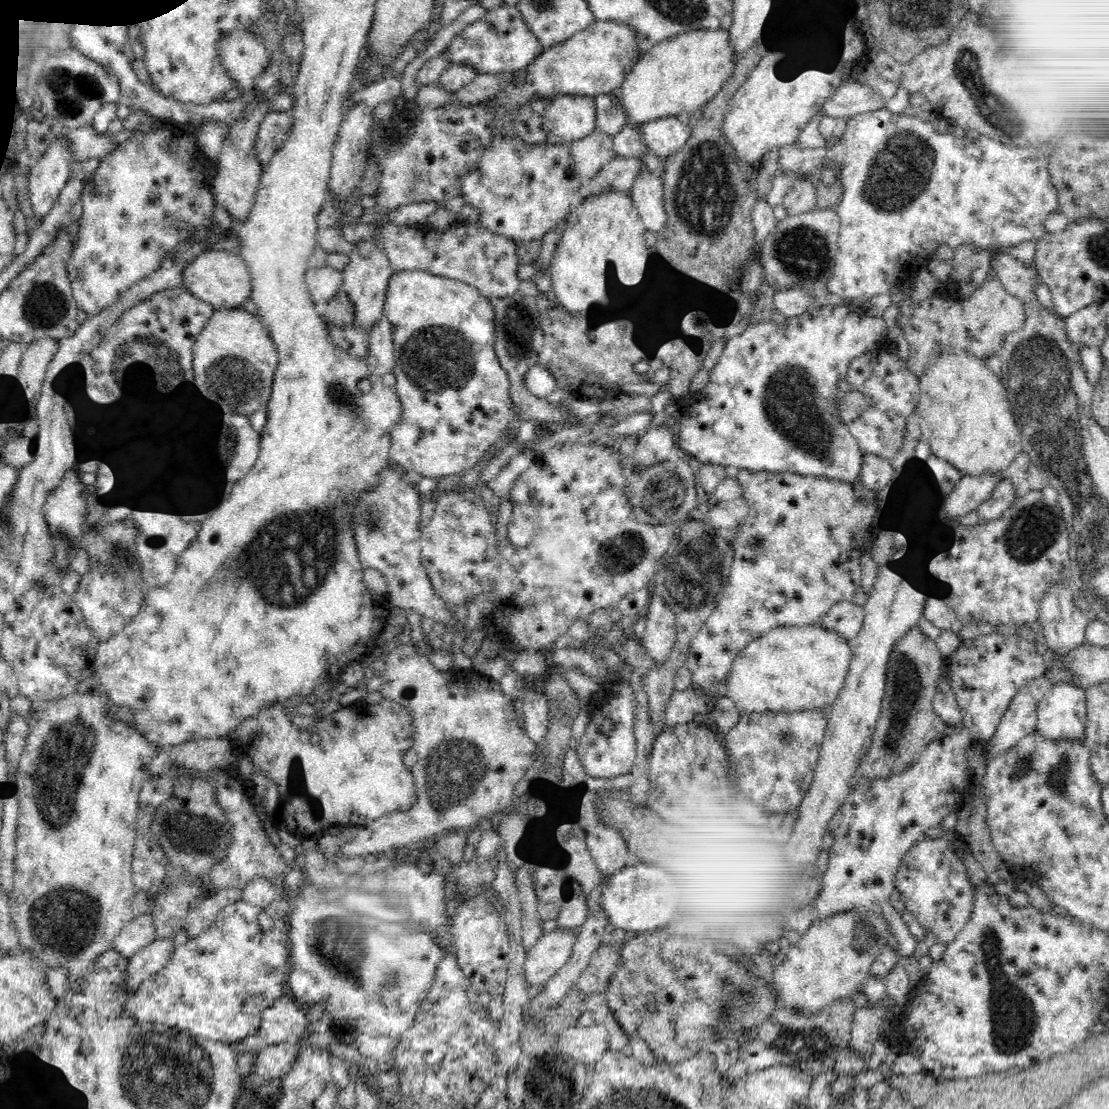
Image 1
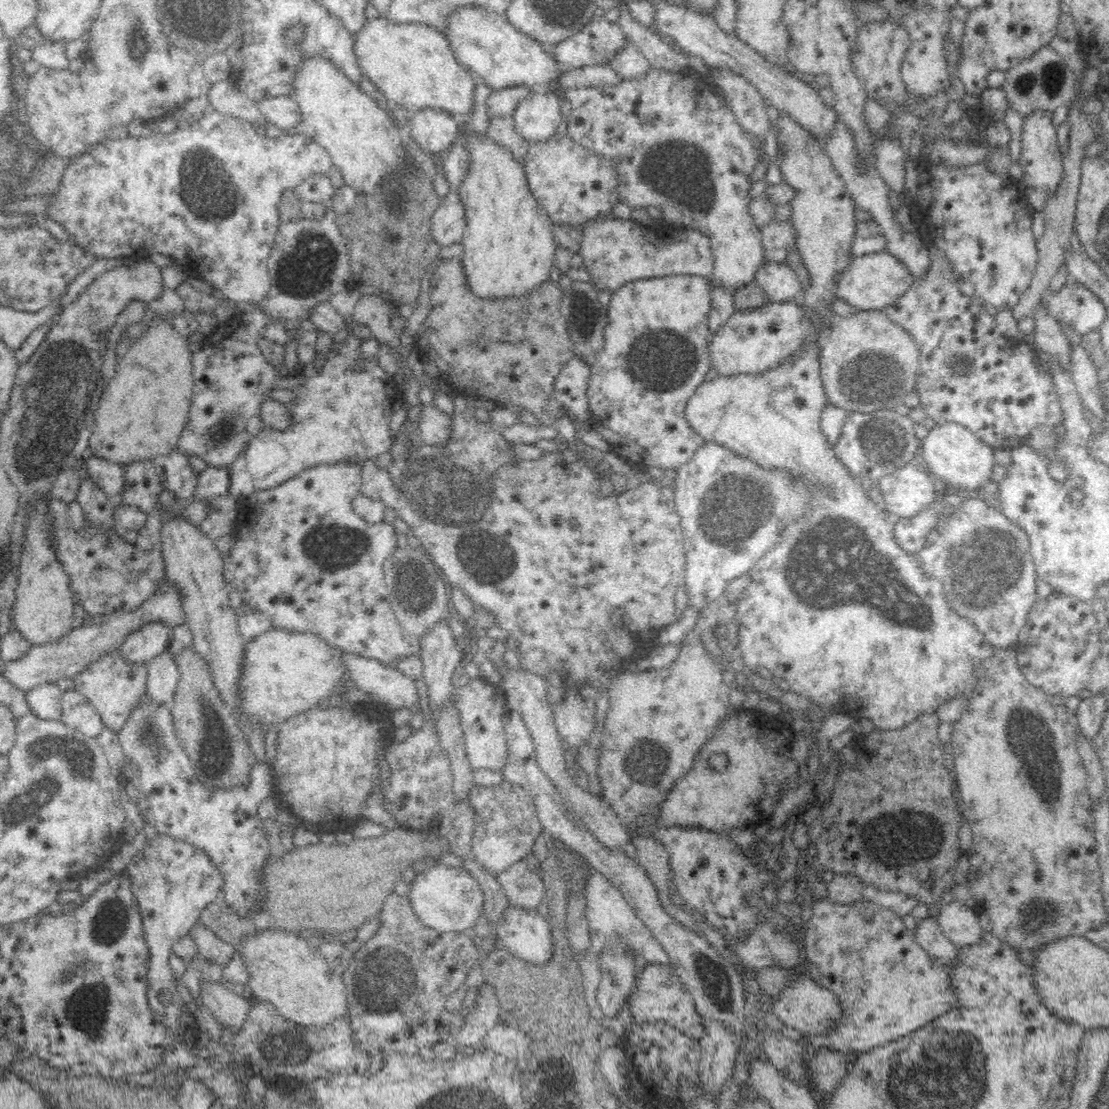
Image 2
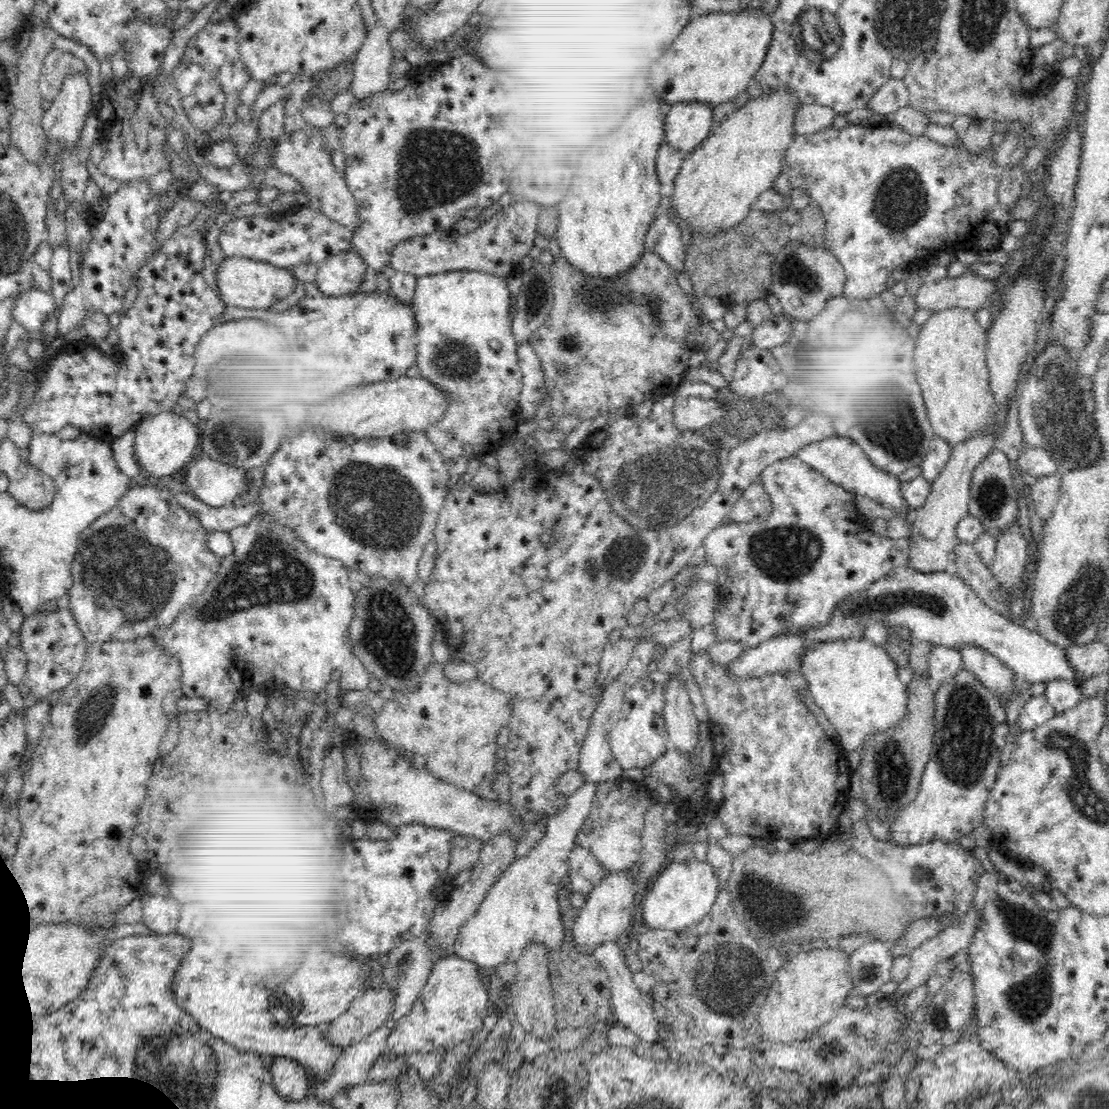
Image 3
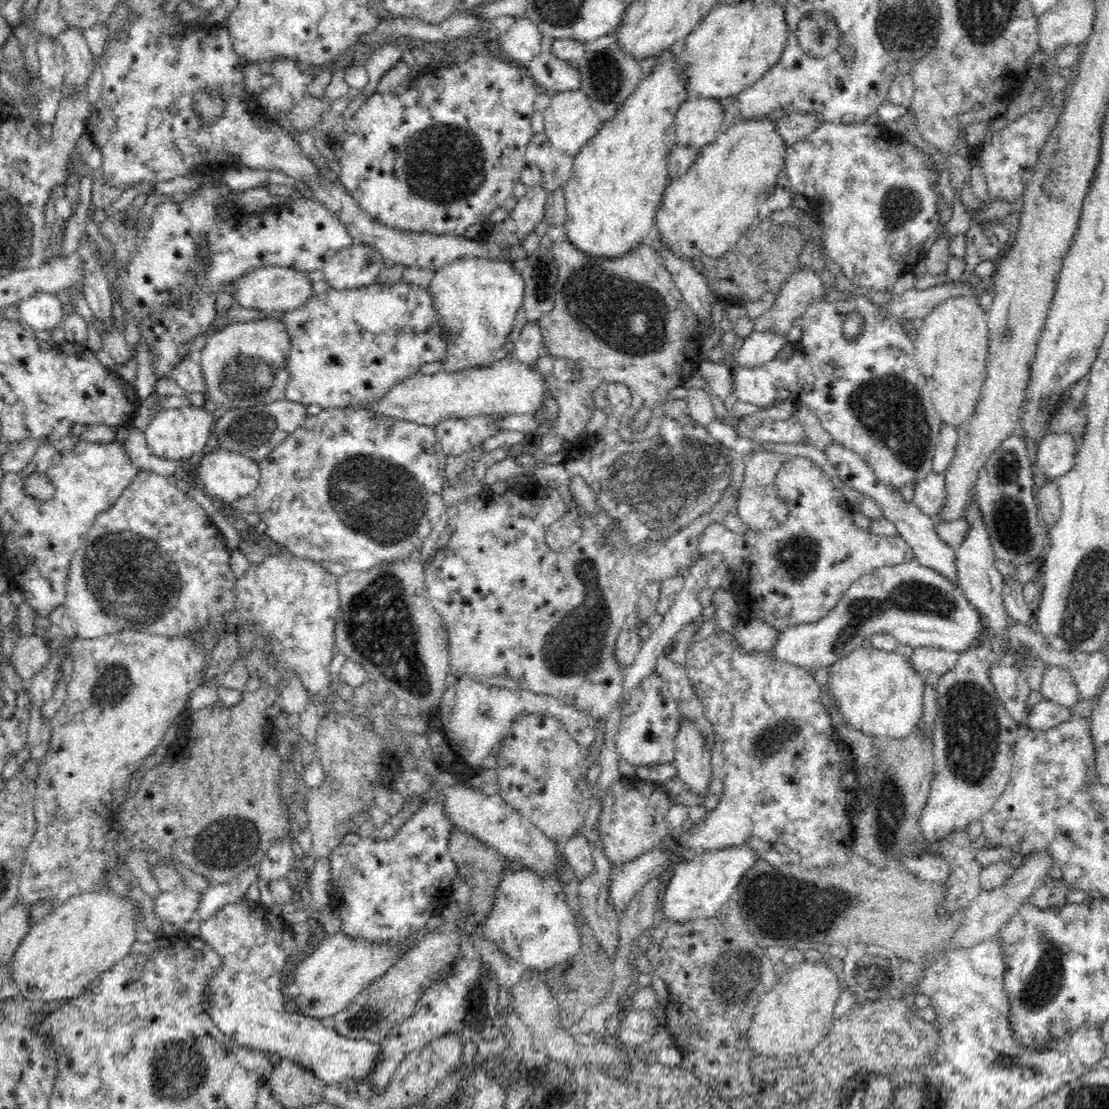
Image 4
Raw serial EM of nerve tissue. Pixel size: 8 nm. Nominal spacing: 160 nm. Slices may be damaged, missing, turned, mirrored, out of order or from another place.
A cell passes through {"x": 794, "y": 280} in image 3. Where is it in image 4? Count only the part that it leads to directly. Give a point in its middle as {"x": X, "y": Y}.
{"x": 803, "y": 286}

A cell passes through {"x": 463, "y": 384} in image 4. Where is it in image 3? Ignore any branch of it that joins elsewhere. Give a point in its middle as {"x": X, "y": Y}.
{"x": 378, "y": 409}

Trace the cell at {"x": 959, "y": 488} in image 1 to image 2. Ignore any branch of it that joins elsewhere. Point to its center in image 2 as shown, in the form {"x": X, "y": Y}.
{"x": 109, "y": 476}

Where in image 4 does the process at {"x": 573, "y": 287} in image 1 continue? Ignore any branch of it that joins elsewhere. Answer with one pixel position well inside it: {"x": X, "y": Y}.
{"x": 617, "y": 183}

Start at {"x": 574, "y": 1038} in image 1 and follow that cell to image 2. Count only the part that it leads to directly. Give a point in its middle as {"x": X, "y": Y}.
{"x": 505, "y": 1039}

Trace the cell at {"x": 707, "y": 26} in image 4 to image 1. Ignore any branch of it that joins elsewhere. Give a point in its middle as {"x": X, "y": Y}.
{"x": 678, "y": 75}

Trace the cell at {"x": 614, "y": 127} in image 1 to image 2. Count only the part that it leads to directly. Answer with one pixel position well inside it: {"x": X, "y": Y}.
{"x": 502, "y": 103}

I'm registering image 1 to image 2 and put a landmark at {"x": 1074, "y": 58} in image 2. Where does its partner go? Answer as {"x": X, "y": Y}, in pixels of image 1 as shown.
{"x": 34, "y": 58}

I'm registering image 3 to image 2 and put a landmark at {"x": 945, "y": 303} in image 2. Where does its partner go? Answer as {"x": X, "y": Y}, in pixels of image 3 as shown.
{"x": 163, "y": 303}

